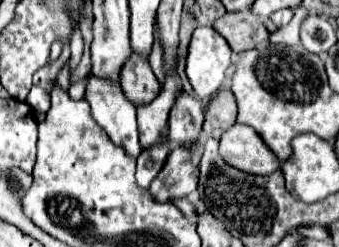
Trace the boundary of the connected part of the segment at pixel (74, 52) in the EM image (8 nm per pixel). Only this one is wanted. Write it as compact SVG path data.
M73 25L73 37L71 37L71 69L79 65L79 59L83 55L83 35L77 25Z

